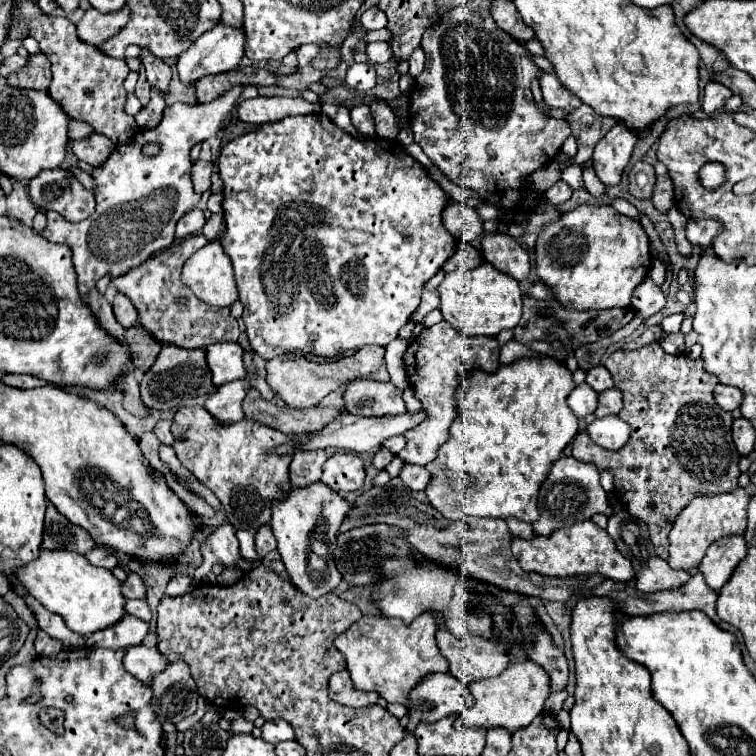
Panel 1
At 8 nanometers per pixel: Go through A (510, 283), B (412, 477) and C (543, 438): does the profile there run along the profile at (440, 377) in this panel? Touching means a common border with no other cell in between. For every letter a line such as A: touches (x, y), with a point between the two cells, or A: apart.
A: touches (464, 334)
B: touches (415, 464)
C: touches (455, 404)

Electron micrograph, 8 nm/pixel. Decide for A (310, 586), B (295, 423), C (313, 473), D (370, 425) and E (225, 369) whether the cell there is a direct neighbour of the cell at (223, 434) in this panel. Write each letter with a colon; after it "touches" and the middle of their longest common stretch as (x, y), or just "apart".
A: touches (273, 503)
B: touches (276, 428)
C: touches (288, 469)
D: touches (306, 441)
E: apart

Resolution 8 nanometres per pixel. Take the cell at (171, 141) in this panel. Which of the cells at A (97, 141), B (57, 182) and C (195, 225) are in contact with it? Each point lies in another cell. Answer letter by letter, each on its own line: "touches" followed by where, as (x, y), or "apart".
A: touches (107, 159)
B: touches (72, 220)
C: touches (179, 219)

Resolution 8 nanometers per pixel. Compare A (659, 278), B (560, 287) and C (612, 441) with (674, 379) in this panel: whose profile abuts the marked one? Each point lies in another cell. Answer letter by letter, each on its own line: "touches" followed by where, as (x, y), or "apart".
A: apart
B: apart
C: touches (606, 448)

